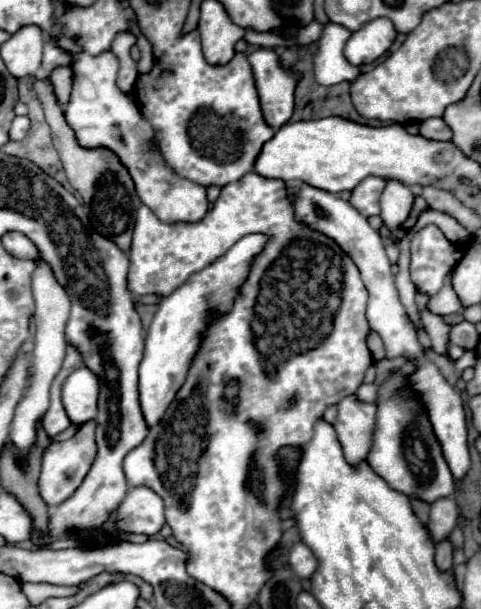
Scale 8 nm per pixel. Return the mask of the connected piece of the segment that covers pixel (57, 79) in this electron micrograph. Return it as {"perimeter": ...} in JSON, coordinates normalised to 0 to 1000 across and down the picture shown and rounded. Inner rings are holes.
{"perimeter":[[[141,108],[141,112],[121,112],[104,122],[104,131],[112,138],[112,148],[116,148],[116,158],[121,158],[121,167],[129,174],[137,174],[146,167],[146,151],[150,151],[150,131],[154,131],[154,115]]]}

